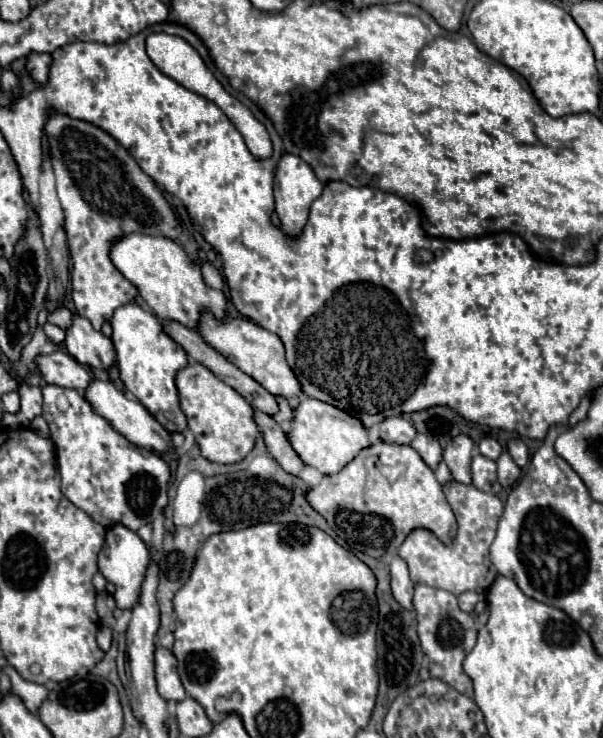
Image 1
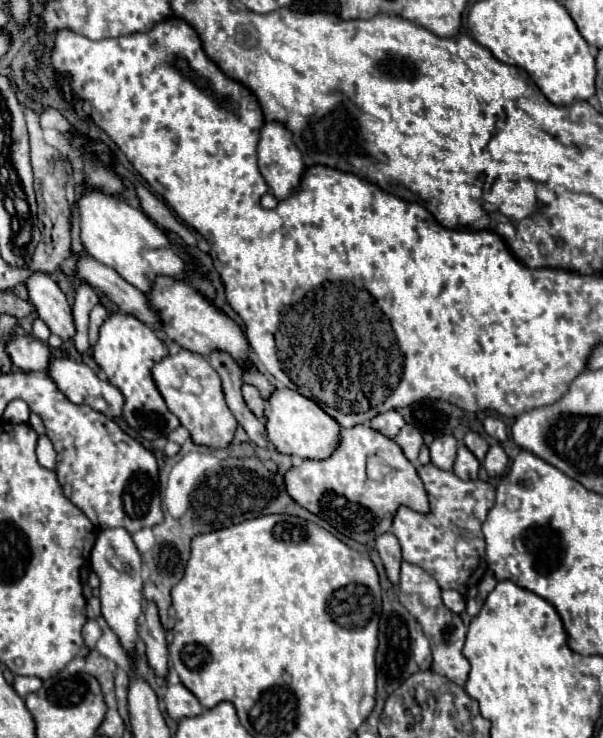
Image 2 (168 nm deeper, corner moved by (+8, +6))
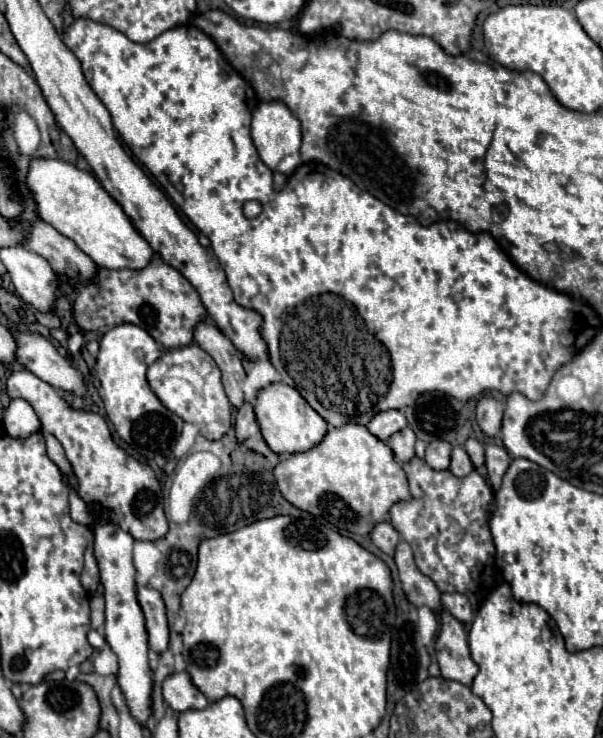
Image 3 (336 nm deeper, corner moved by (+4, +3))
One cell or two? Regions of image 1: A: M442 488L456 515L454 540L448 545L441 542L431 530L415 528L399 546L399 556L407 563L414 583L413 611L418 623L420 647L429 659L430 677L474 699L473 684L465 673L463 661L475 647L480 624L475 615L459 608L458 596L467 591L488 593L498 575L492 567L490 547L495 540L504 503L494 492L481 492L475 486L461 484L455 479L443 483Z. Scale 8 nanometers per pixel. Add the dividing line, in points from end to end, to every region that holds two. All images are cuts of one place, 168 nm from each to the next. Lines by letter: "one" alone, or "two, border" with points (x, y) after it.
A: two, border (414, 583), (421, 582), (440, 587), (450, 591), (457, 597)

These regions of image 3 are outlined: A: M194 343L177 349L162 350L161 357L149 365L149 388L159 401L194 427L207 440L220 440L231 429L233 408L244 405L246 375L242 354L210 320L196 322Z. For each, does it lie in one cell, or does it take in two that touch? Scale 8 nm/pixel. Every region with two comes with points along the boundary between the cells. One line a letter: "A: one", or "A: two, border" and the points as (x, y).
A: two, border (194, 342), (211, 357), (219, 369), (221, 384), (232, 408)

